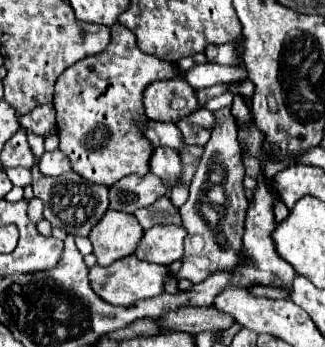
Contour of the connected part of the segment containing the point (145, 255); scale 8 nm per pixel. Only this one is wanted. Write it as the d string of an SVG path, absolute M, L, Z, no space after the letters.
M153 226L145 230L135 256L139 260L169 266L183 256L183 238L183 226Z

